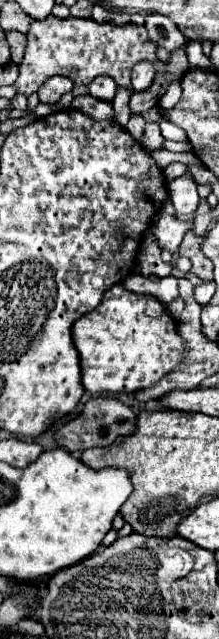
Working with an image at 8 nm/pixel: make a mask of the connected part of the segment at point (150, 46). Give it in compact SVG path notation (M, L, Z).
M50 16L44 22L32 22L28 36L28 46L26 54L20 62L20 74L16 80L18 94L30 96L34 94L46 78L54 74L62 74L72 78L76 84L88 84L96 76L106 74L114 78L118 86L130 88L130 72L134 64L138 62L150 62L158 74L166 72L166 62L162 62L156 56L156 46L154 42L148 40L146 28L138 24L124 24L124 26L114 26L114 24L98 24L92 18L56 18Z

